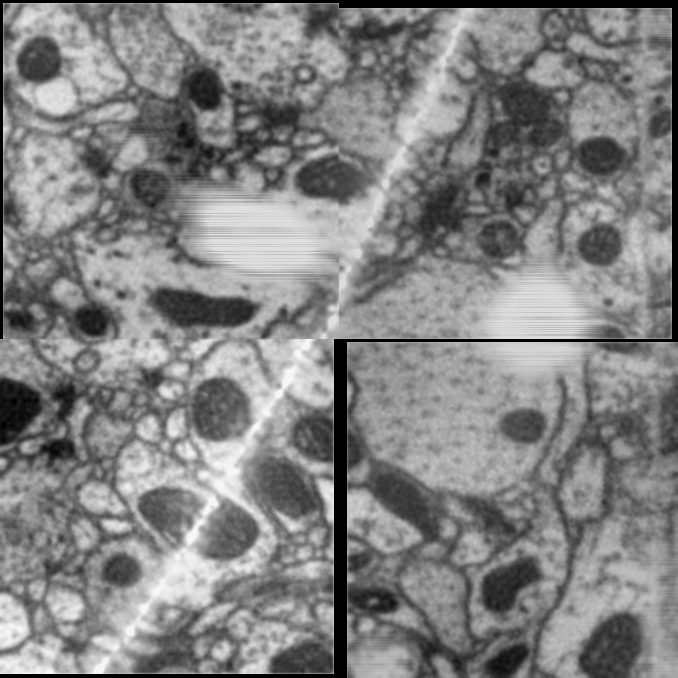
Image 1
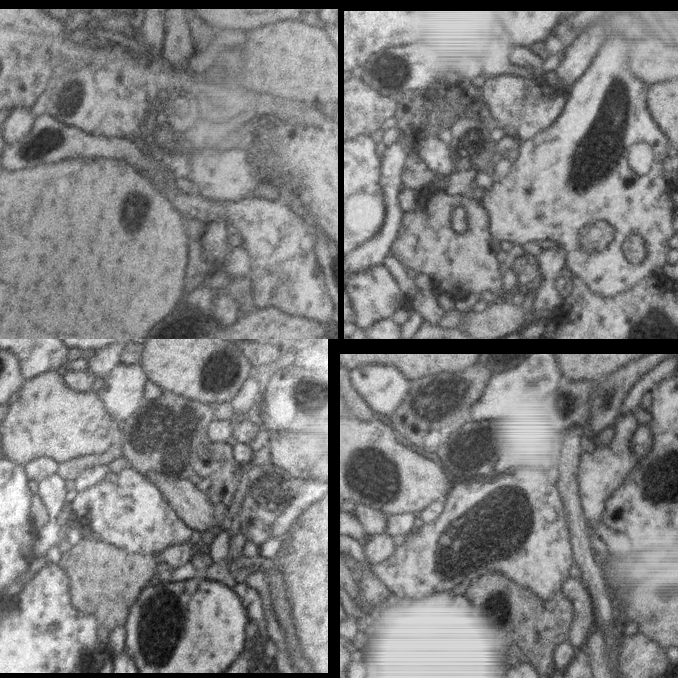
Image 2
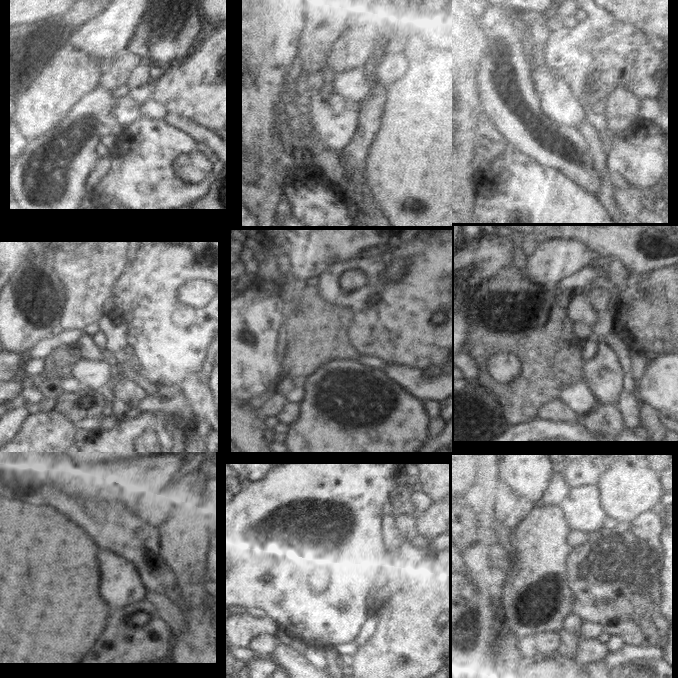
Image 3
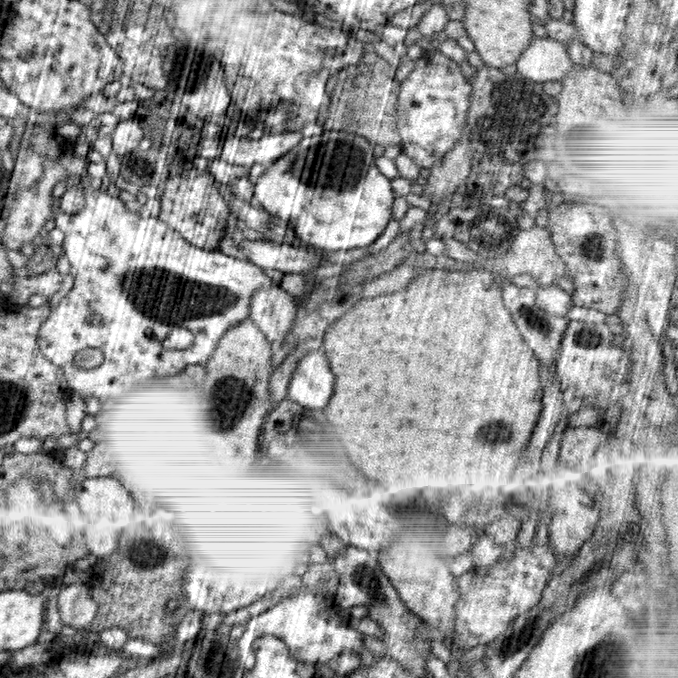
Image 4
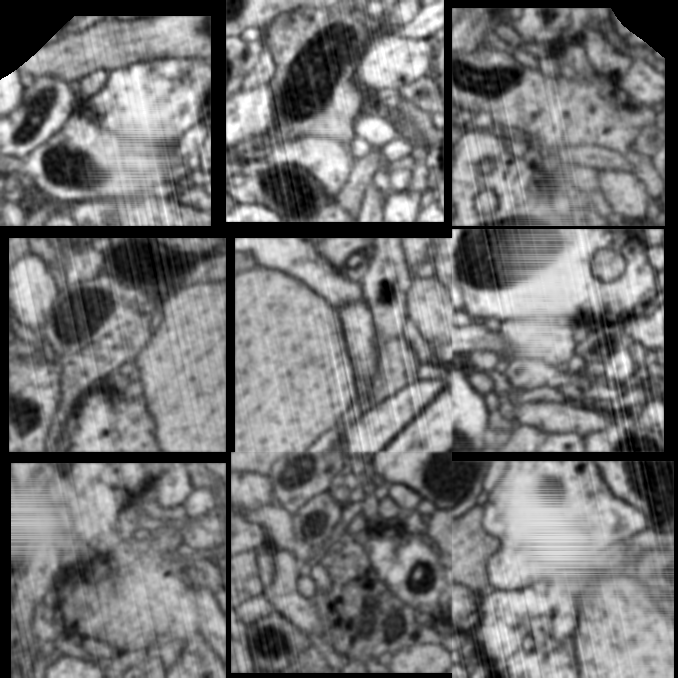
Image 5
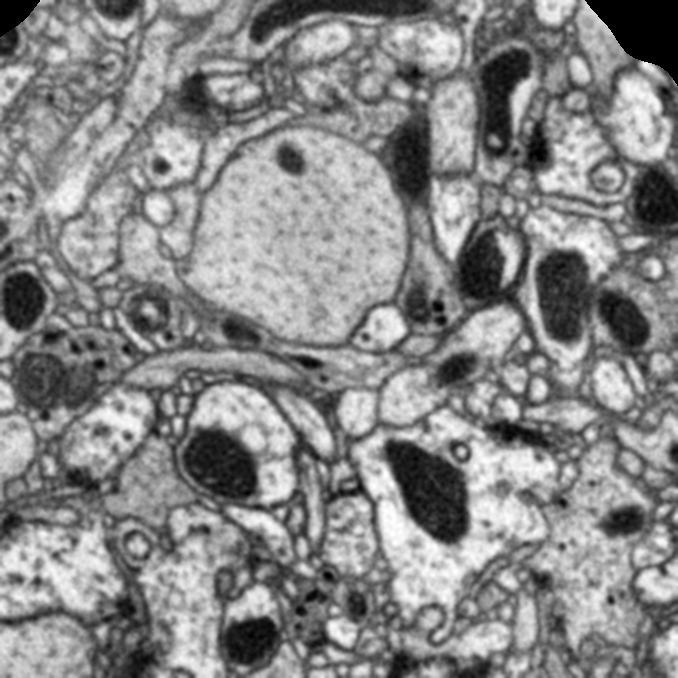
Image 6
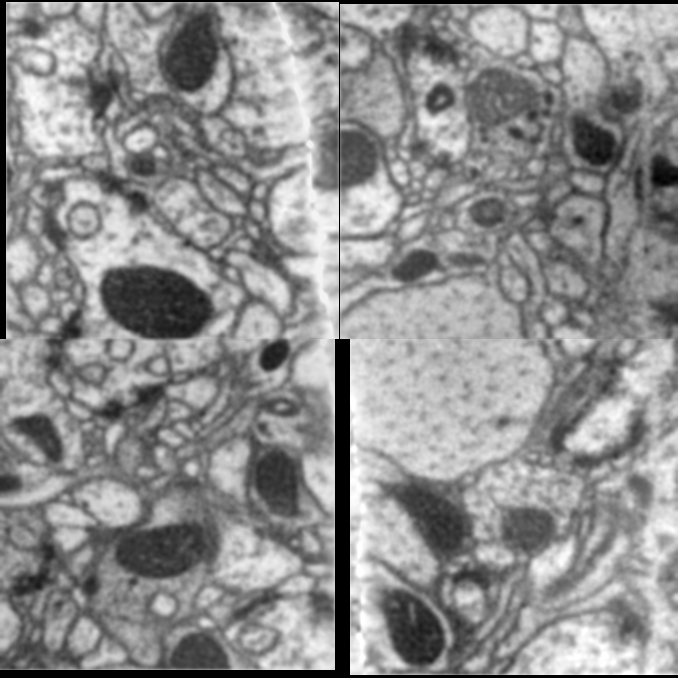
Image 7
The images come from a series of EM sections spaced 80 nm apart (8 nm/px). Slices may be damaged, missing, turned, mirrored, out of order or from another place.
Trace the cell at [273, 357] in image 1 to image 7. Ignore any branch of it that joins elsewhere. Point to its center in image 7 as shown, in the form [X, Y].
[264, 282]

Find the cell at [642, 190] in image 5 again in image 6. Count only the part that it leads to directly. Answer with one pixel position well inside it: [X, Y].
[434, 664]

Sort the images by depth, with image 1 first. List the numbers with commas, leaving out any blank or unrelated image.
1, 2, 4, 6, 3, 7, 5

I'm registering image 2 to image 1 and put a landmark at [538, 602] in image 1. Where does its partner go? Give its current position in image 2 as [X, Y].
[308, 241]

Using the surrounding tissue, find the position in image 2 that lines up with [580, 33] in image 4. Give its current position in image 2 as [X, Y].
[102, 350]

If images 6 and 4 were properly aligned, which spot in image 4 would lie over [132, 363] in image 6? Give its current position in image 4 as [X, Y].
[463, 177]

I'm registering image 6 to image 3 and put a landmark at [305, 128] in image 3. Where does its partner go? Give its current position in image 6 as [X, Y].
[161, 141]

